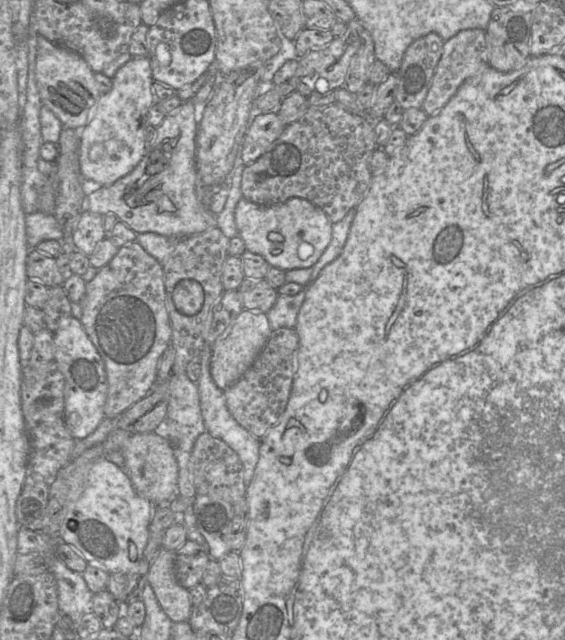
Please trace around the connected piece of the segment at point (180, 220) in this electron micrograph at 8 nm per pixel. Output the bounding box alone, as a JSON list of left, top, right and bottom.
[85,99,216,239]

